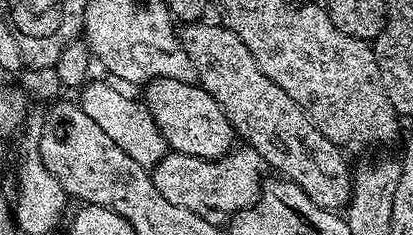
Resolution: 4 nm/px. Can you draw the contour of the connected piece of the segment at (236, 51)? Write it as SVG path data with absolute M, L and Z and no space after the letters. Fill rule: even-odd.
M200 20L182 25L179 37L197 73L197 82L221 105L236 137L255 148L266 167L274 166L277 169L274 171L280 177L288 178L290 182L303 188L303 192L307 192L316 206L334 212L344 211L350 203L351 166L345 163L346 155L342 147L327 140L327 136L323 136L323 132L319 132L319 128L297 107L295 100L291 100L291 96L287 96L287 92L283 92L279 84L263 76L259 64L255 64L255 56L251 56L247 44L243 44L243 40L235 36L235 32L231 32L224 24L208 26L206 22Z

